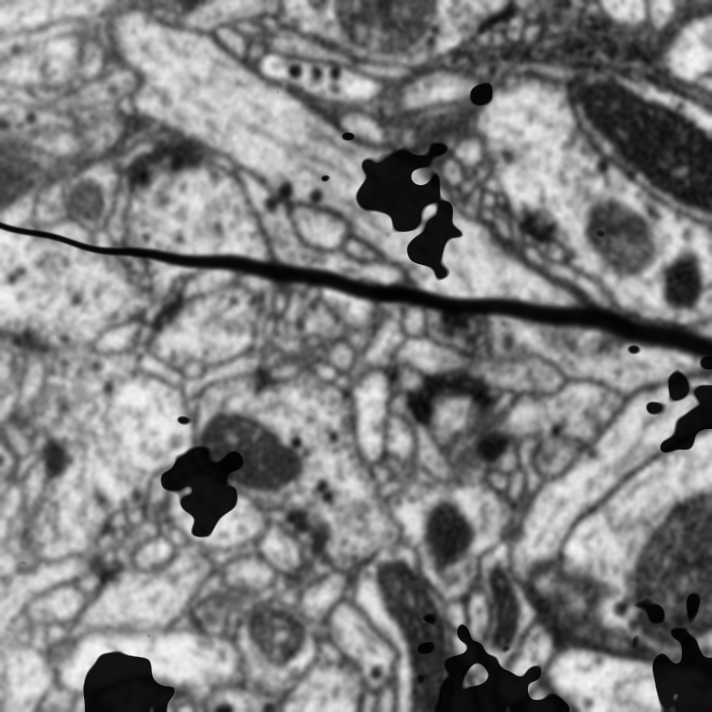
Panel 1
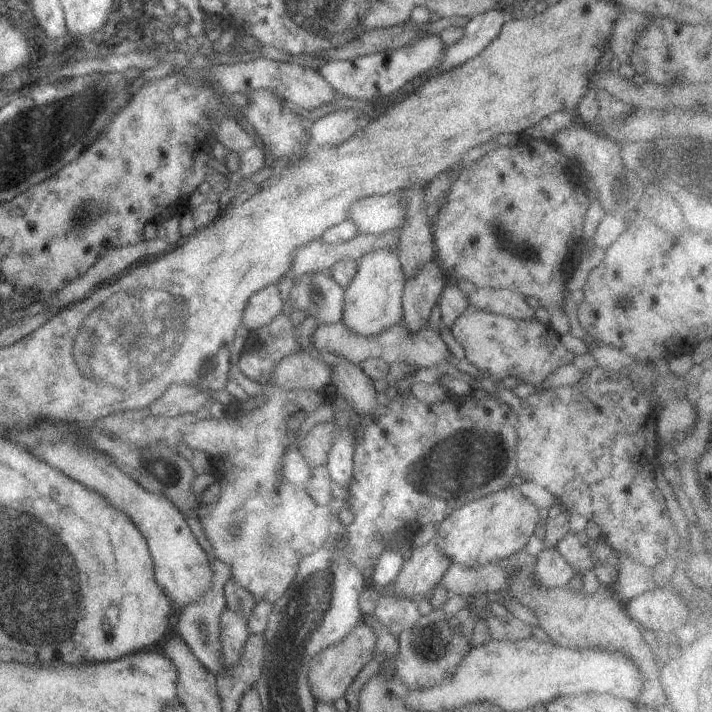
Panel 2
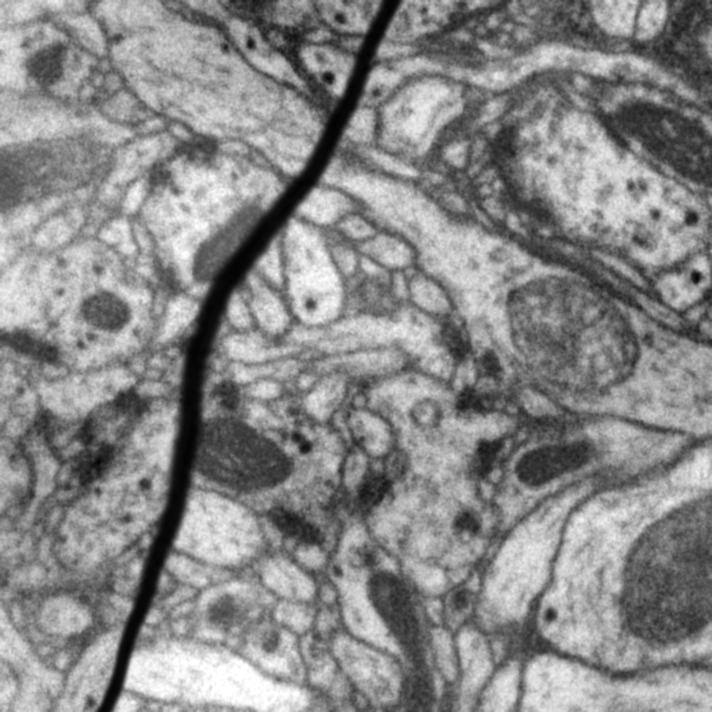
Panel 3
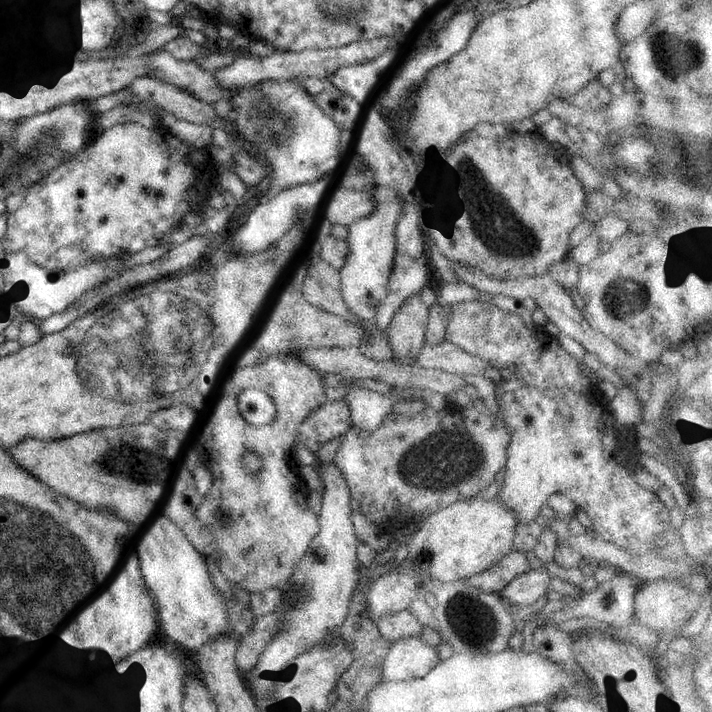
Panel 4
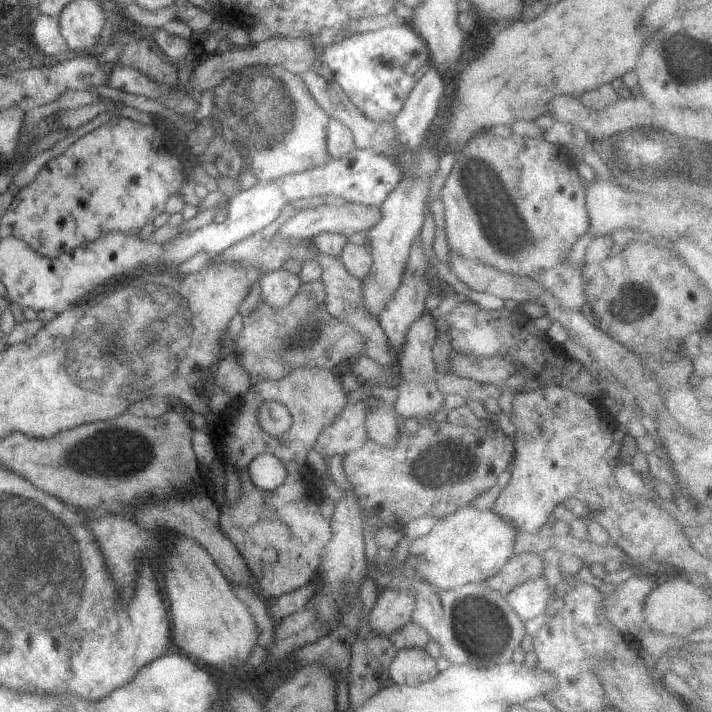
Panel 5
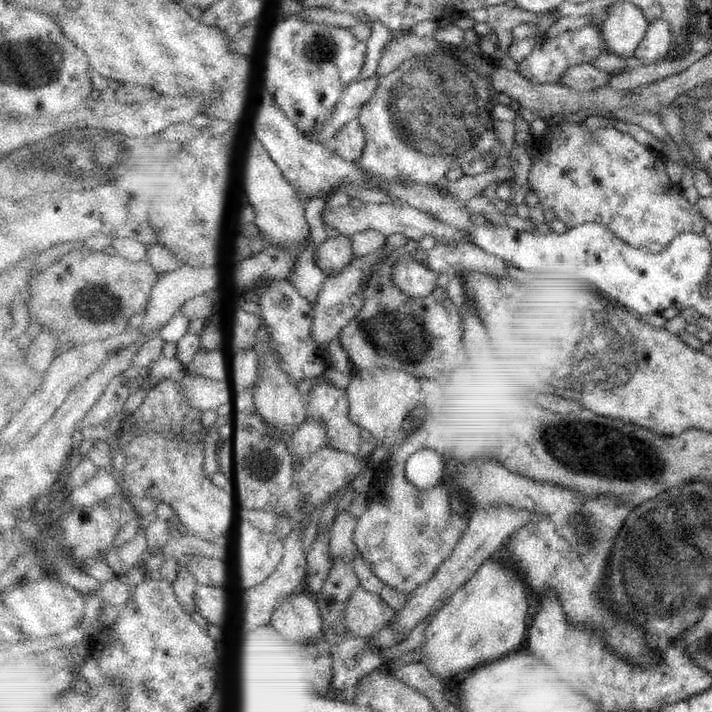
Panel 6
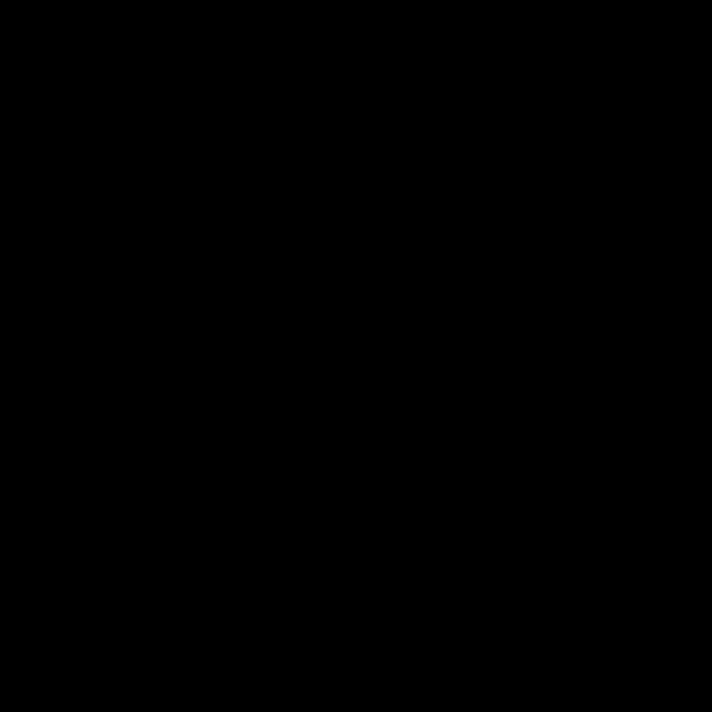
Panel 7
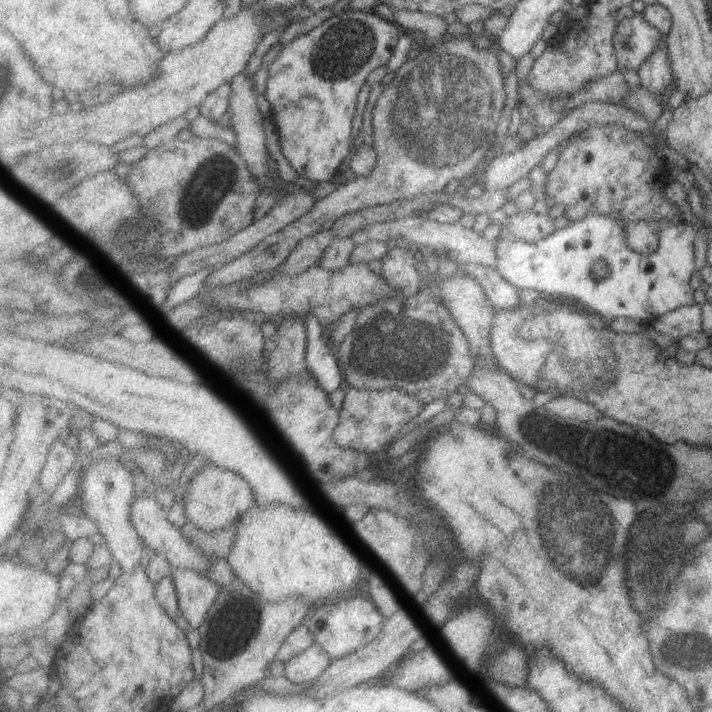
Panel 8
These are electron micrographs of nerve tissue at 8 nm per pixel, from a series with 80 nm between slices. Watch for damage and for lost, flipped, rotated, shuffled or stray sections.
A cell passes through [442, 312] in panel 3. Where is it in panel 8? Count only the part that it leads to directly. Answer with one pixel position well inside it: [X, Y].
[399, 267]

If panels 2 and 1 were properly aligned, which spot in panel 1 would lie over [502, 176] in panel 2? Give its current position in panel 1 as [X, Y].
[206, 191]

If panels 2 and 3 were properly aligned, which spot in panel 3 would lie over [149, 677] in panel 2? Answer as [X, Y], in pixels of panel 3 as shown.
[556, 675]

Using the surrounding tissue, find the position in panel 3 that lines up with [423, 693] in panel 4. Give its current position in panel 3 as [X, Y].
[269, 691]

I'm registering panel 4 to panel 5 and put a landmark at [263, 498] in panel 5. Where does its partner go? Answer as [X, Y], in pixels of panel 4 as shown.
[249, 489]

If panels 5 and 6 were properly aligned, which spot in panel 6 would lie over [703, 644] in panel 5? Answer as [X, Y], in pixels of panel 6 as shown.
[26, 646]

